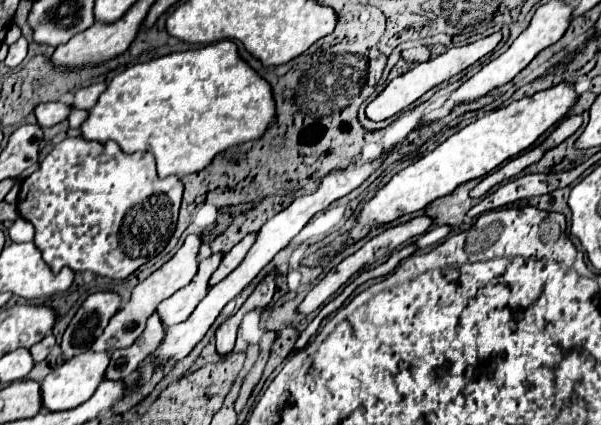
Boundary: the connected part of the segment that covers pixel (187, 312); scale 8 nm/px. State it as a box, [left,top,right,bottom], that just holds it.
[157,252,223,326]

